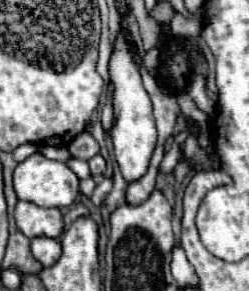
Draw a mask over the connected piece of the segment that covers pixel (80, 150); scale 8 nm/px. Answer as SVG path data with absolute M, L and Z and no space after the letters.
M82 132L82 134L78 134L78 136L72 140L72 144L68 146L68 150L70 150L70 154L76 156L76 158L90 160L92 156L98 154L98 142L92 138L92 134Z

